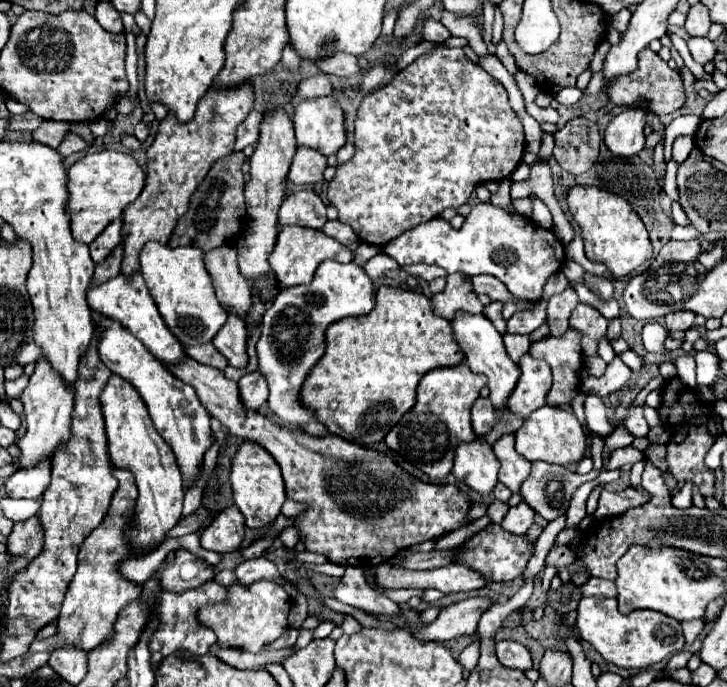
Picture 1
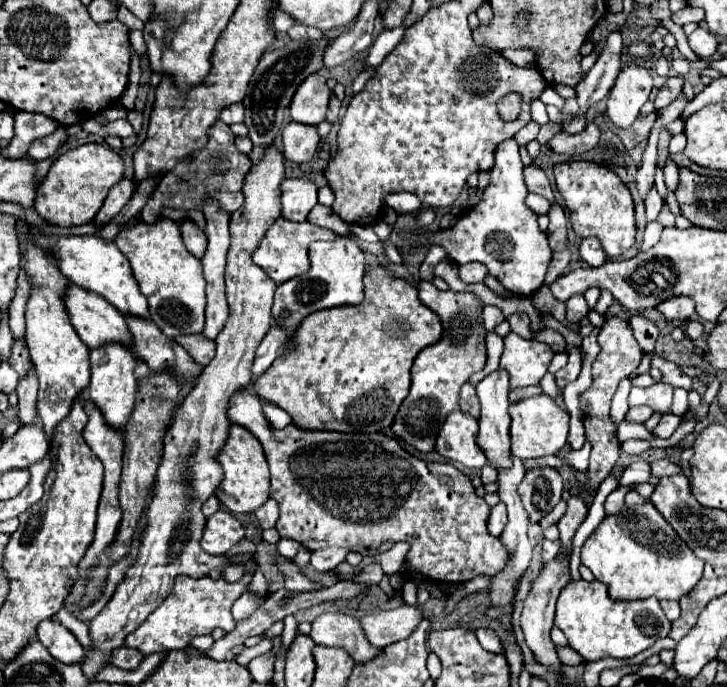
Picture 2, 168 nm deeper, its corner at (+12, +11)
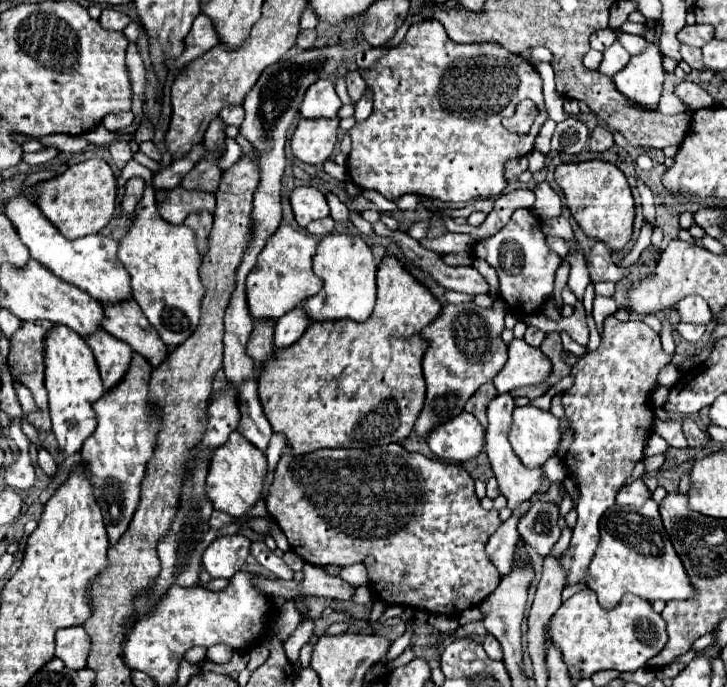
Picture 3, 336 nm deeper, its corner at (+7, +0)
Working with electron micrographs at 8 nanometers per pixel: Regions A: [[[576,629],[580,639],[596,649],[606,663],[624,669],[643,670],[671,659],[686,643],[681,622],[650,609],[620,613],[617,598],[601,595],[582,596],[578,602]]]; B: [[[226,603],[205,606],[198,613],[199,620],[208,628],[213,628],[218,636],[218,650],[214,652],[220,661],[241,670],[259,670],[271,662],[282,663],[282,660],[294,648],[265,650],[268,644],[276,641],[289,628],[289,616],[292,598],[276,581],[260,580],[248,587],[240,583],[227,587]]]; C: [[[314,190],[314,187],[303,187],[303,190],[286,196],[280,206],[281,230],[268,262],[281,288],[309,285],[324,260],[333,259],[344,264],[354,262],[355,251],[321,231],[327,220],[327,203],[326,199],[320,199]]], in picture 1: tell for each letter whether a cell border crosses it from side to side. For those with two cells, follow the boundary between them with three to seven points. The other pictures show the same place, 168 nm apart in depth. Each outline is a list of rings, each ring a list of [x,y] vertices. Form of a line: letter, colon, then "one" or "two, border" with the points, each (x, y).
A: one
B: two, border (219, 648), (237, 648), (251, 652), (264, 650)
C: two, border (281, 226), (299, 225), (321, 229)

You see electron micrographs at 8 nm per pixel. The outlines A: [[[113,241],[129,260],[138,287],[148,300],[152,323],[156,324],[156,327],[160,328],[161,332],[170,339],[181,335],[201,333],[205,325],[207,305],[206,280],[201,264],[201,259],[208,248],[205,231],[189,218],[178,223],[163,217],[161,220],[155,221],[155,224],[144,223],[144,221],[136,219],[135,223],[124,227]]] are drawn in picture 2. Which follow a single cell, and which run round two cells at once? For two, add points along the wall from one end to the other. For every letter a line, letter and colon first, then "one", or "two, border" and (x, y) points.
A: two, border (180, 223), (178, 226), (183, 245), (200, 260)

